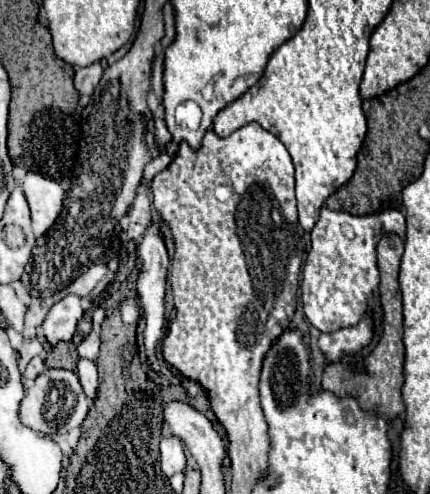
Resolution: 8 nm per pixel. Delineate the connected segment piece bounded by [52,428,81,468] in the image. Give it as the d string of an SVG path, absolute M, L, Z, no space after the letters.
M74 428L63 434L53 434L52 439L59 446L62 446L63 461L62 465L65 468L68 465L68 459L70 459L71 454L77 446L78 440L81 436L81 429Z

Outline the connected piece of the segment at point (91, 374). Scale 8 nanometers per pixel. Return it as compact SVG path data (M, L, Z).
M79 358L77 362L77 376L81 380L81 386L85 390L85 394L93 400L97 396L97 366L95 362L87 360L87 358Z

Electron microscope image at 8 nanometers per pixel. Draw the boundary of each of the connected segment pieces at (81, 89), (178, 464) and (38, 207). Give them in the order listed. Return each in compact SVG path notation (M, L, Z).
M99 62L91 64L91 66L85 66L85 68L79 68L77 72L77 78L75 78L75 88L79 94L93 94L95 86L99 84L101 80L101 74L103 74L103 66Z
M176 436L163 437L159 444L160 466L165 476L185 472L185 452L182 441Z
M27 172L27 176L23 178L23 192L31 208L33 234L43 236L59 216L65 192L55 180L43 178L35 172Z

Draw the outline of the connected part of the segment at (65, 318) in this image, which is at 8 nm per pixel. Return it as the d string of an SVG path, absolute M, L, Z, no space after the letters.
M69 294L57 304L53 304L43 320L43 332L49 344L71 340L81 316L83 316L83 308L79 304L79 296L75 294Z

